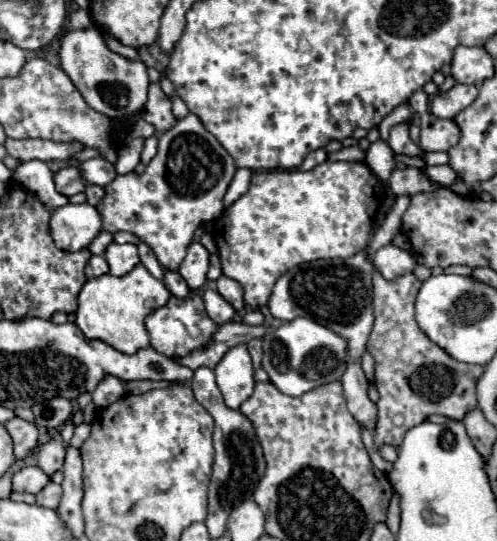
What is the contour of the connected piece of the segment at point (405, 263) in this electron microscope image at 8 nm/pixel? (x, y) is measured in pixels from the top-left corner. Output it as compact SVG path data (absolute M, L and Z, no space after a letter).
M387 244L377 250L377 254L373 256L373 264L385 280L393 280L393 278L403 276L407 272L413 272L415 258L407 250Z

